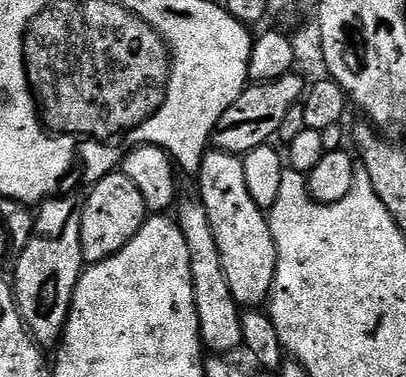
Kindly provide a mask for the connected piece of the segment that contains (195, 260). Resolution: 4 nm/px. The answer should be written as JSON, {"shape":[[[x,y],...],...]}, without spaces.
{"shape":[[[197,197],[184,198],[177,203],[176,221],[180,232],[184,232],[184,244],[188,244],[188,256],[192,264],[194,303],[196,316],[200,320],[202,344],[211,355],[230,356],[233,355],[233,350],[243,349],[243,313],[240,311],[238,301],[232,296],[232,288],[228,288],[228,280],[224,276],[224,268],[220,260],[220,248],[216,248],[216,236],[212,232],[212,224],[208,220],[208,212],[204,204]]]}

